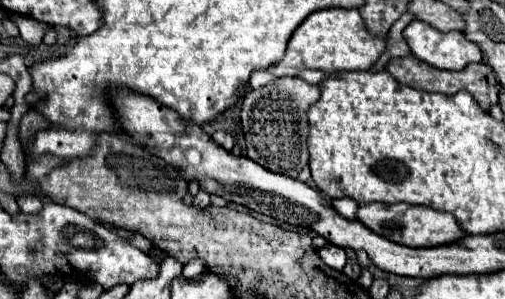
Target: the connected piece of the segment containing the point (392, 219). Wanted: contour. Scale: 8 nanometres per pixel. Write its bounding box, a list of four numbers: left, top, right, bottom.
[356,203,464,247]

